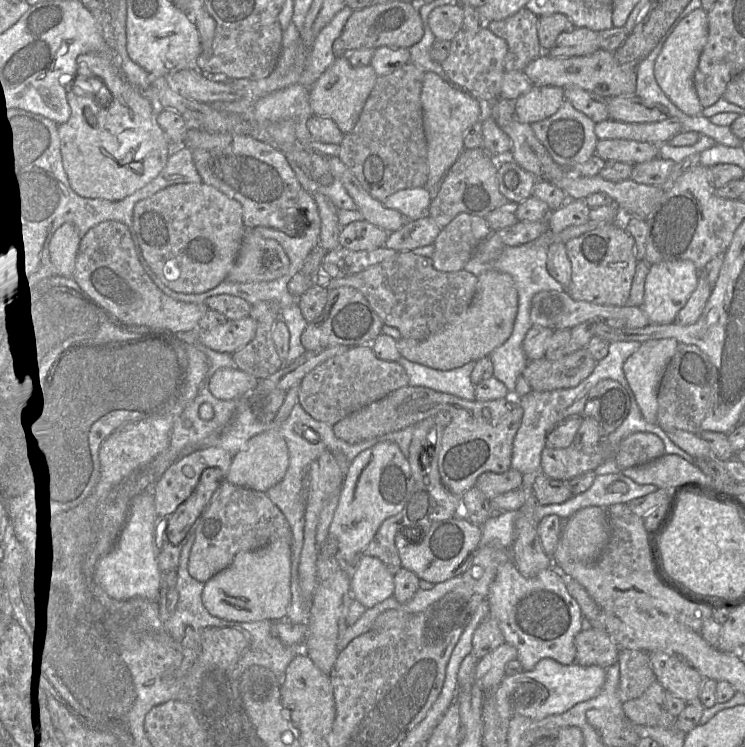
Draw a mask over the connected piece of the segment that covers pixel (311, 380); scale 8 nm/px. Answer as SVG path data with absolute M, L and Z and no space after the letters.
M370 345L355 346L306 374L299 383L298 403L315 420L333 426L352 412L407 385L408 376L401 365L378 359Z

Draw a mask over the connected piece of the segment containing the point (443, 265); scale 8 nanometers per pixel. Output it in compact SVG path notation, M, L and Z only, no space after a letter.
M458 214L436 237L432 265L442 272L463 270L478 245L490 234L485 218Z

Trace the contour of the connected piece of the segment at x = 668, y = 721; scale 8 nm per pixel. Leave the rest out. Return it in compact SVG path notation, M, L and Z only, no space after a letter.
M656 680L639 698L623 703L627 719L636 725L676 729L676 718L664 705L664 688Z

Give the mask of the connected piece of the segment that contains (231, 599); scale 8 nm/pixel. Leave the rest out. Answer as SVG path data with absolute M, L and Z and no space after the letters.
M278 539L260 549L237 553L227 568L205 583L202 600L211 615L229 621L284 620L291 601L290 542Z

